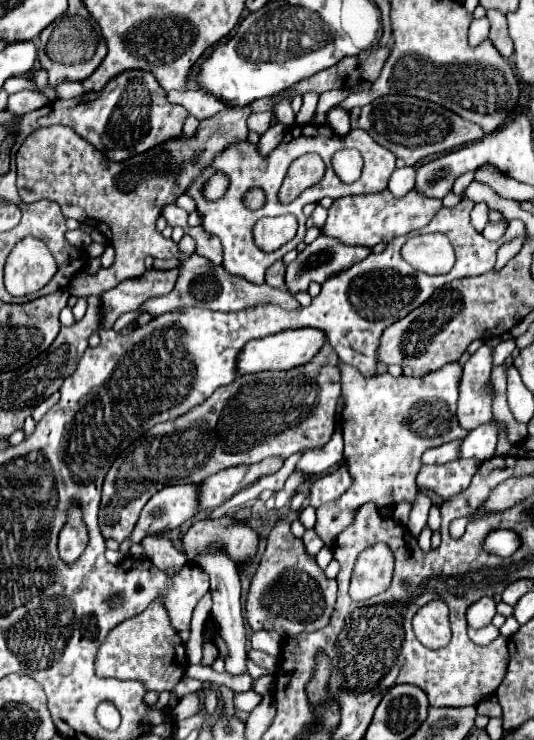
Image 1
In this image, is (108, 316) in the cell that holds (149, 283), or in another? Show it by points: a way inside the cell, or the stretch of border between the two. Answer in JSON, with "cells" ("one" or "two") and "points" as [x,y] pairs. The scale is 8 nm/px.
{"cells":"one","points":[[132,301]]}

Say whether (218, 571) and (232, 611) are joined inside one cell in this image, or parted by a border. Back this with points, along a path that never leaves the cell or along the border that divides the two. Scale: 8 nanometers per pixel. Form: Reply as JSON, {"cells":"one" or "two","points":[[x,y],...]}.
{"cells":"one","points":[[231,591]]}

